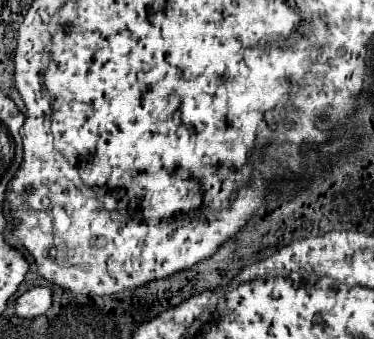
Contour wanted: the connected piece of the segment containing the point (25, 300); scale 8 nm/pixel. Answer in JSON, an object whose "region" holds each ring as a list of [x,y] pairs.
{"region":[[[33,287],[31,291],[23,293],[17,299],[17,317],[33,319],[37,315],[43,315],[53,301],[51,287]]]}

